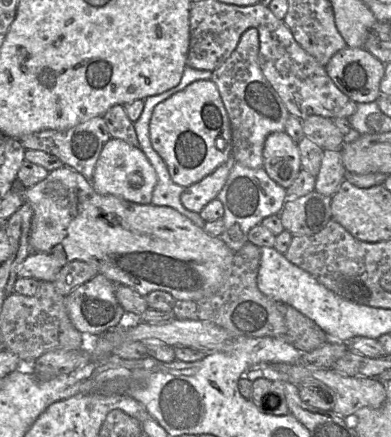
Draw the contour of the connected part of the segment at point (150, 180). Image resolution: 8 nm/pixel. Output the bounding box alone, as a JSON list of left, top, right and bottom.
[91,138,156,205]

